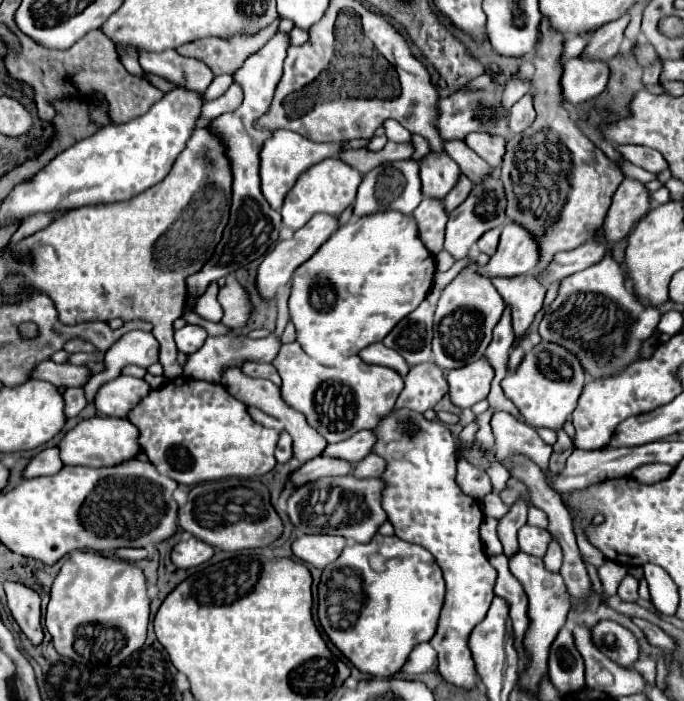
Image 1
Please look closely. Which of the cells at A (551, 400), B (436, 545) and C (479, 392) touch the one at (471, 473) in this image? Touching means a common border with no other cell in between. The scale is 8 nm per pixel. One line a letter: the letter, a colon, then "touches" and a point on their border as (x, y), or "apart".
A: apart
B: touches (459, 486)
C: apart

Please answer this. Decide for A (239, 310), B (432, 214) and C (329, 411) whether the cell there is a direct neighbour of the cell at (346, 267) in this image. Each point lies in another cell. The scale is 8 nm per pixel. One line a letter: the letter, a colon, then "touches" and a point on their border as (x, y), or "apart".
A: apart
B: touches (420, 237)
C: touches (317, 360)

